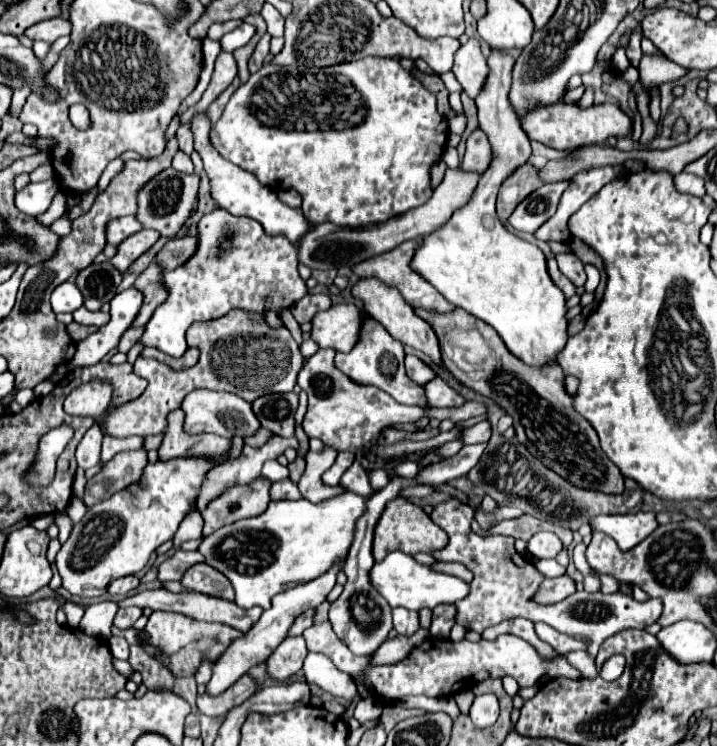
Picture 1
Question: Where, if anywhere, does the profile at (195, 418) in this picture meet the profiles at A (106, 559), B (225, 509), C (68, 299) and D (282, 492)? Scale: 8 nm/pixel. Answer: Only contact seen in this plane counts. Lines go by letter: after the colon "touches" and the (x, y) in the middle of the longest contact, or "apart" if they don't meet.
A: touches (237, 436)
B: apart
C: apart
D: apart

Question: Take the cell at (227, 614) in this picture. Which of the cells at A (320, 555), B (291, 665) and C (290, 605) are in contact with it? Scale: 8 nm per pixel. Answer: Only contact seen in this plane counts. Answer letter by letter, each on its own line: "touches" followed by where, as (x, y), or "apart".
A: touches (247, 608)
B: apart
C: touches (254, 622)

